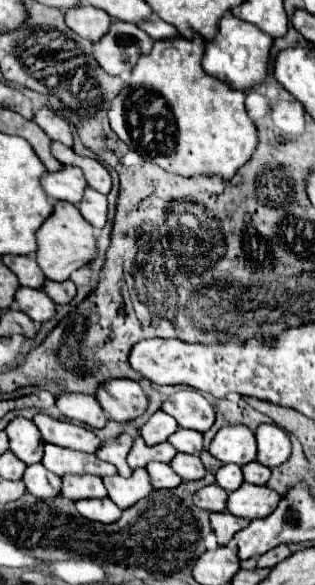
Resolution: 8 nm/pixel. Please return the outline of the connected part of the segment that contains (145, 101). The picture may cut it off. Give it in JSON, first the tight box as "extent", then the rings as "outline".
{"extent":[109,35,257,179],"outline":[[[195,35],[191,39],[183,39],[183,37],[171,37],[169,41],[155,41],[153,43],[153,49],[145,55],[139,57],[137,65],[133,67],[131,71],[131,79],[129,79],[129,85],[123,87],[119,91],[119,95],[111,101],[111,107],[109,107],[109,123],[111,123],[111,129],[117,133],[117,137],[127,143],[131,149],[135,149],[145,161],[151,161],[151,163],[157,163],[159,167],[167,169],[167,171],[173,171],[177,175],[219,175],[223,179],[229,179],[233,177],[233,173],[245,165],[249,161],[249,157],[253,155],[255,147],[257,147],[257,129],[255,129],[255,123],[249,119],[247,111],[245,111],[245,91],[239,91],[239,89],[233,89],[229,87],[227,83],[223,81],[217,81],[217,77],[209,75],[203,71],[201,67],[201,57],[203,57],[203,37],[201,35]]]}

